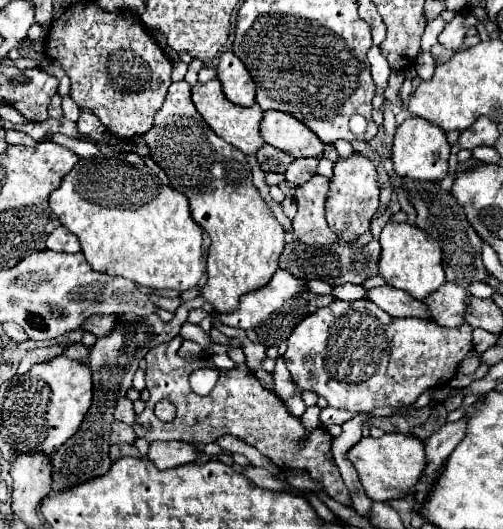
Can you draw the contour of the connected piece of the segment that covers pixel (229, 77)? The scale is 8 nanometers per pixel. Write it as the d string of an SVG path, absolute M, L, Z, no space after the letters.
M227 50L219 58L219 68L217 68L217 78L223 84L225 96L239 106L253 106L255 104L255 82L247 74L247 68L239 58Z

